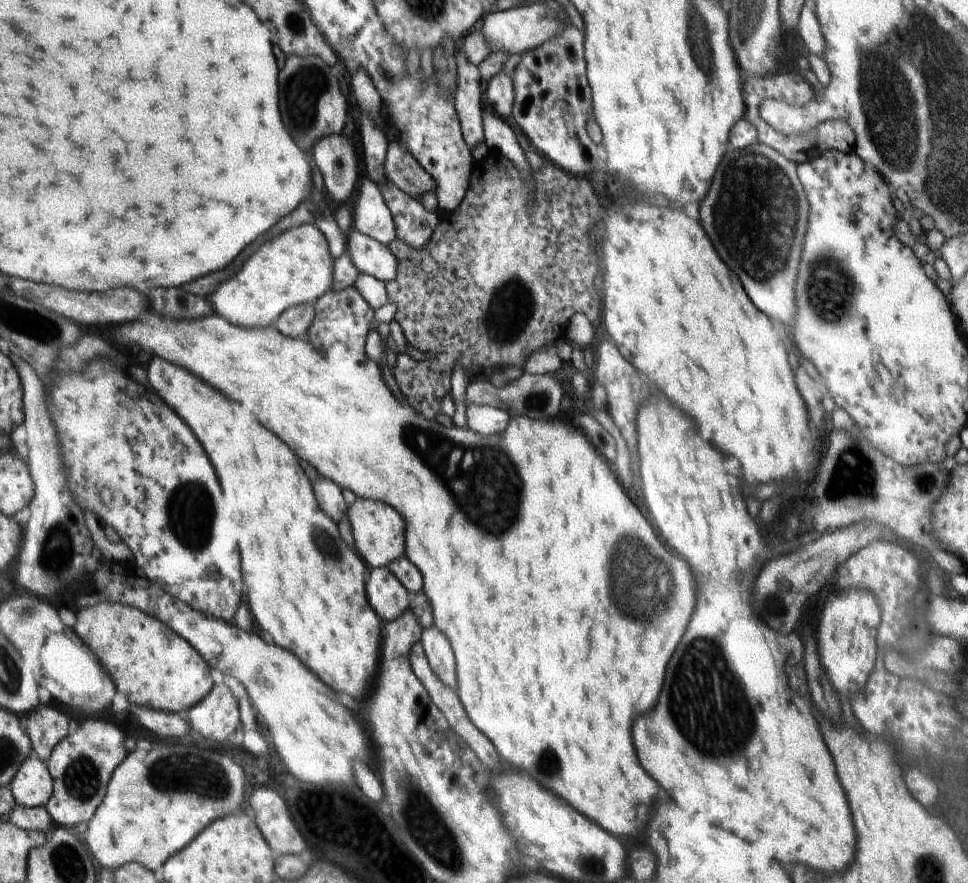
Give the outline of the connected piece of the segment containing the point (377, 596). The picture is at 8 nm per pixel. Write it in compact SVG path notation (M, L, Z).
M388 567L373 568L366 582L366 598L383 621L396 620L412 605L410 593Z

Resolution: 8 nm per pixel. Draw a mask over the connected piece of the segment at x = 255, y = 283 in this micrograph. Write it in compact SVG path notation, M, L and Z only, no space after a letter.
M314 224L294 226L270 242L262 244L248 256L236 274L230 276L230 284L220 284L210 302L216 314L228 318L230 324L246 328L266 328L292 306L314 304L317 298L332 288L334 258L330 256L324 234Z

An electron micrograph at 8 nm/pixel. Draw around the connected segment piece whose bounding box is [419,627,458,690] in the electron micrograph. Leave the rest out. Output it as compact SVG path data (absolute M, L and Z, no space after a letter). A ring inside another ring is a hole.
M438 628L423 630L419 643L424 649L424 654L428 659L430 668L434 674L452 690L457 688L456 662L454 662L454 652L448 642L448 638L442 634Z

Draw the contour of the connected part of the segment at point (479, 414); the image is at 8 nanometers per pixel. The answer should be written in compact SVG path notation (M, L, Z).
M466 404L466 427L482 436L502 434L510 422L508 413L497 407Z

